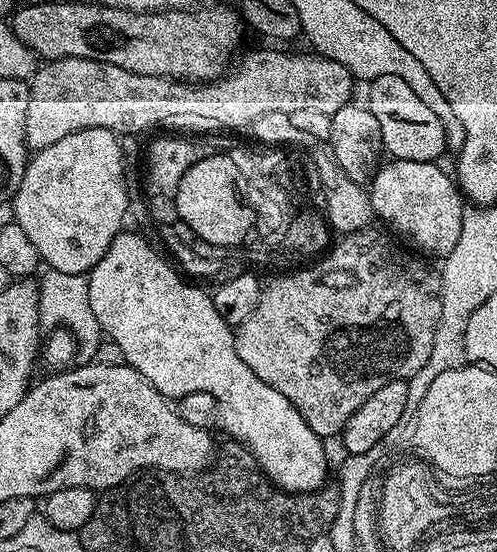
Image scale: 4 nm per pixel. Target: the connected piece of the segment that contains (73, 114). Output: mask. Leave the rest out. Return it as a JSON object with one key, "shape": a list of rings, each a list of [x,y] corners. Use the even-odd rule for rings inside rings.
{"shape":[[[266,48],[263,52],[250,52],[238,65],[216,80],[205,82],[187,82],[171,80],[168,76],[145,76],[120,70],[120,66],[105,64],[88,58],[64,58],[51,60],[39,67],[29,81],[28,118],[24,118],[24,134],[27,149],[39,152],[76,130],[107,128],[115,134],[122,132],[146,132],[157,124],[166,124],[169,120],[199,120],[202,124],[215,124],[218,128],[249,129],[260,118],[260,114],[288,114],[296,110],[320,110],[334,116],[341,107],[351,103],[355,77],[340,62],[326,56],[309,54],[297,56],[294,52],[273,52]]]}

